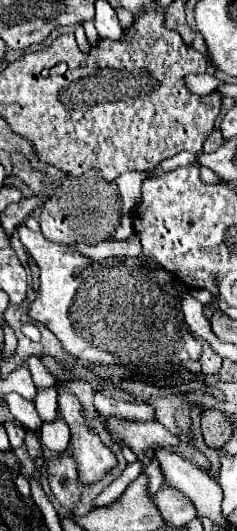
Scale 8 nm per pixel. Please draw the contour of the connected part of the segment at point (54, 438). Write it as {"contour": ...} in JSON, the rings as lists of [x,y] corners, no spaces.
{"contour":[[[64,421],[43,422],[41,426],[42,443],[51,451],[63,452],[70,437],[70,429]]]}

